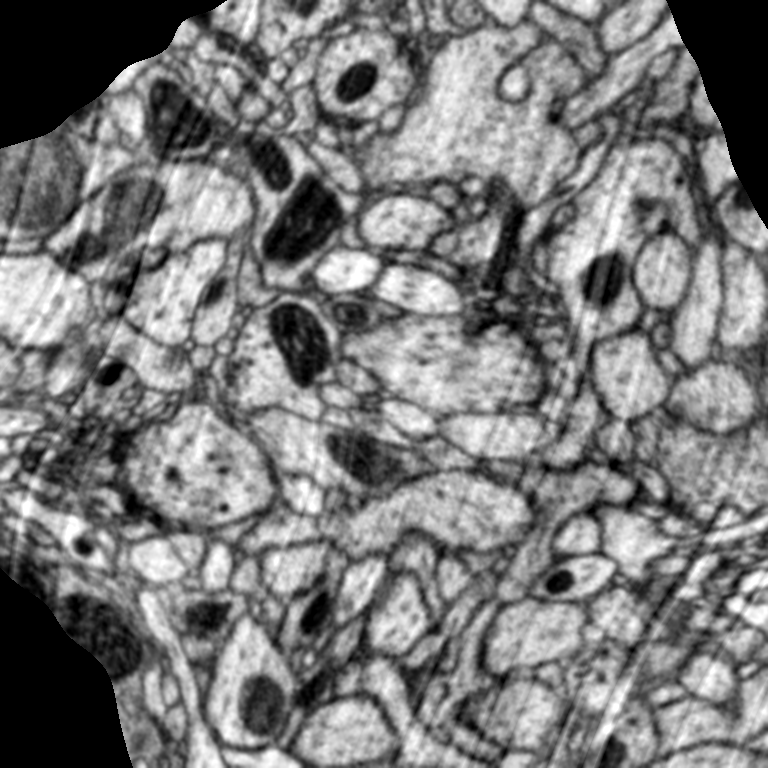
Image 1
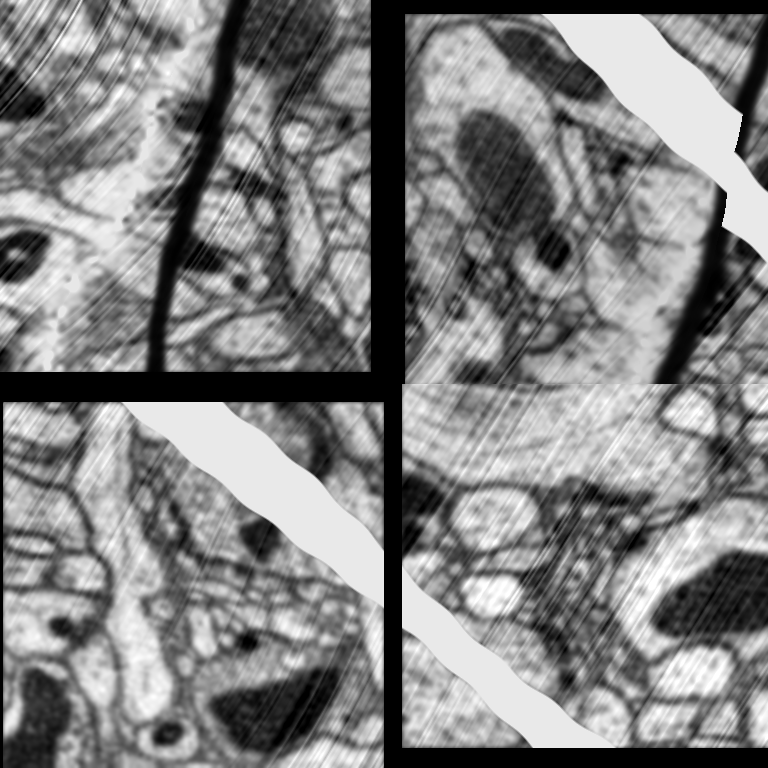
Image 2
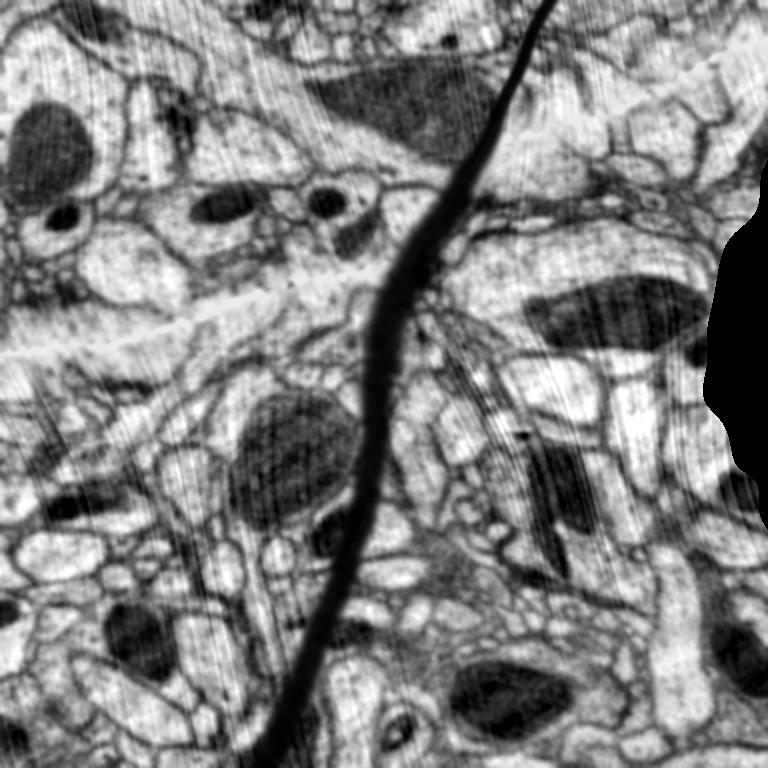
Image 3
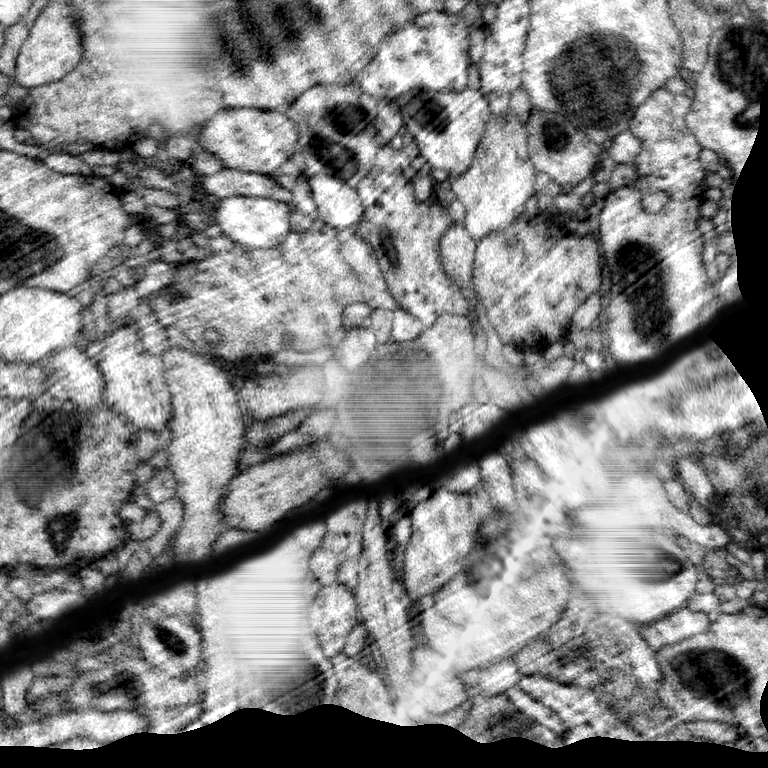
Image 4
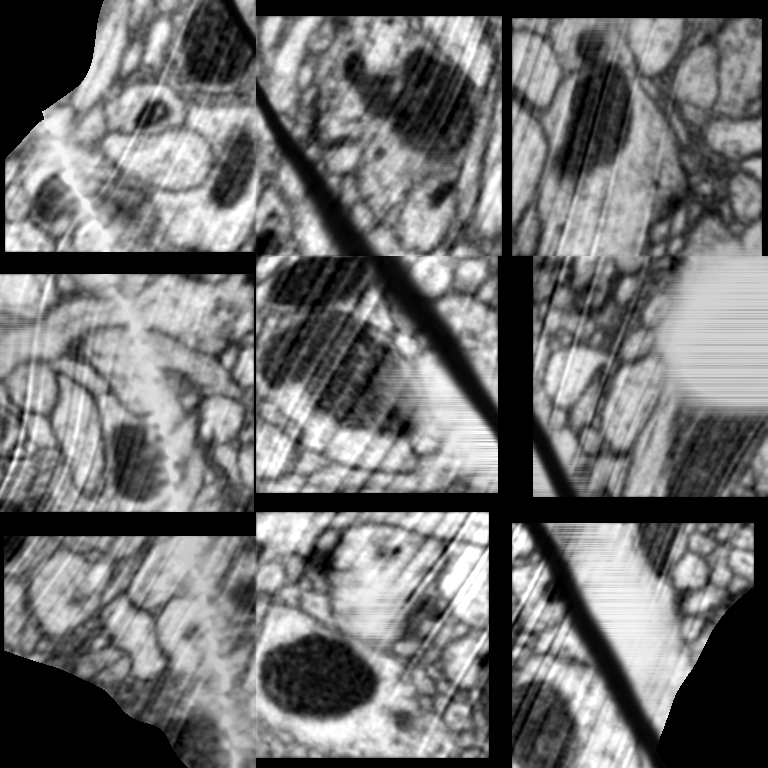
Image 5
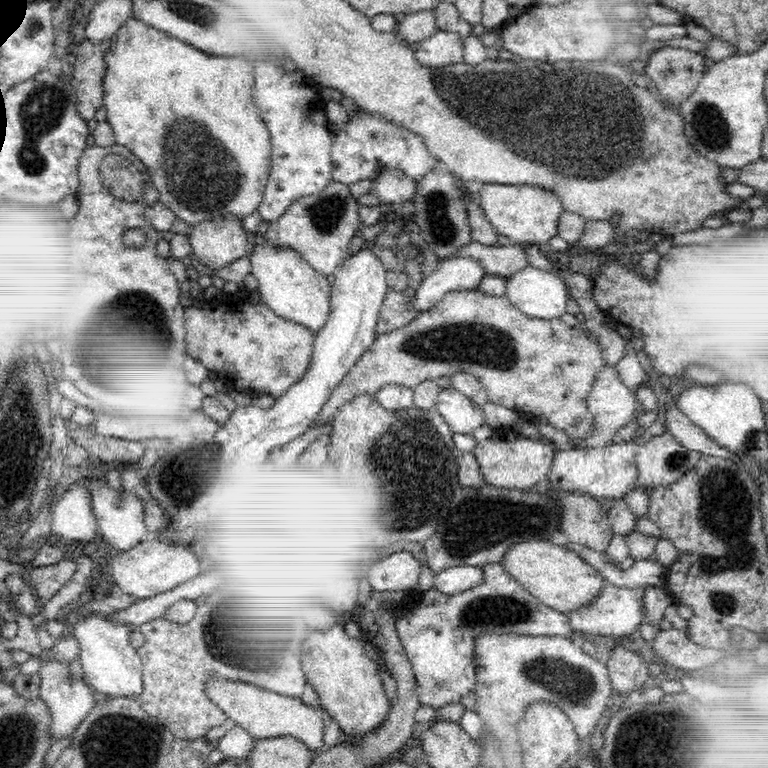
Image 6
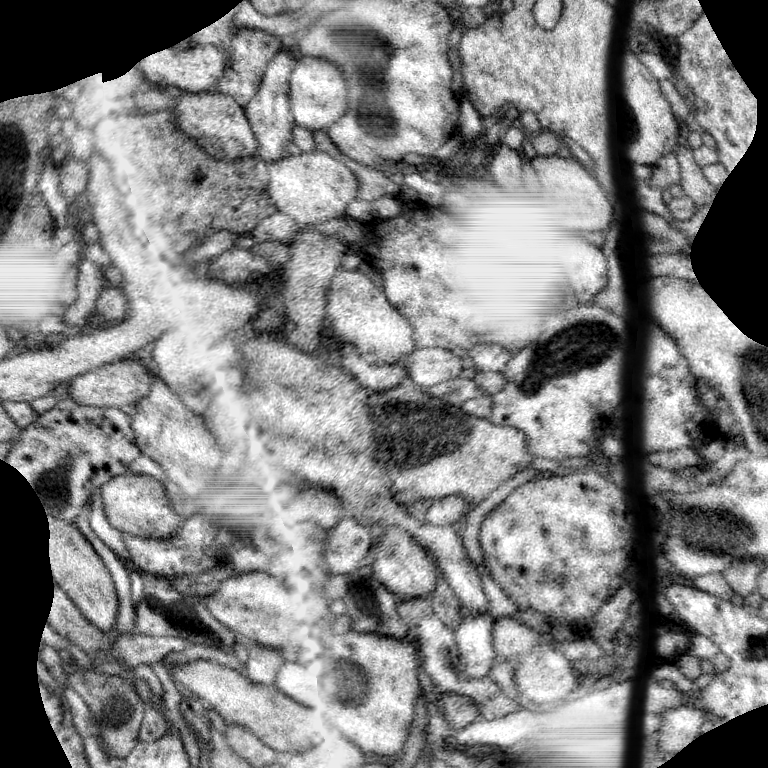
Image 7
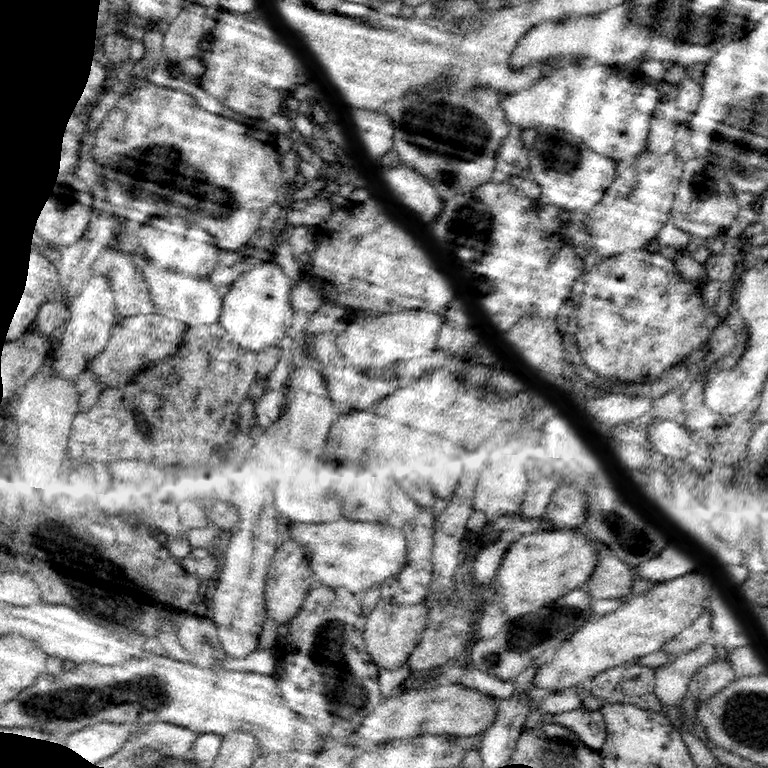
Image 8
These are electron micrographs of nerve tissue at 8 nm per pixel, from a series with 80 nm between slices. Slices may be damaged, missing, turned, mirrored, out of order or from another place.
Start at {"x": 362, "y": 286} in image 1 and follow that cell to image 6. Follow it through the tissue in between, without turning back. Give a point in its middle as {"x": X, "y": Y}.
{"x": 458, "y": 274}

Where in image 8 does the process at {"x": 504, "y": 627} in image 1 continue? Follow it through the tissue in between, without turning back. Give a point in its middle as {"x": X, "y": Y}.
{"x": 354, "y": 556}

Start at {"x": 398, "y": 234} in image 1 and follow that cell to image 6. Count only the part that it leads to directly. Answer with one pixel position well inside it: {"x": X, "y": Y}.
{"x": 527, "y": 214}

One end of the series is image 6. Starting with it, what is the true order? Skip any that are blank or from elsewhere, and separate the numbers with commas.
6, 5, 3, 4, 2, 8, 7, 1

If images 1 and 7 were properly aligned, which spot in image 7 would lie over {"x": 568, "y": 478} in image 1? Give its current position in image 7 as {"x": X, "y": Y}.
{"x": 287, "y": 299}

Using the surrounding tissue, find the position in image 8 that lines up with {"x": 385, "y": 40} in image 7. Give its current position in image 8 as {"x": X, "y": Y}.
{"x": 161, "y": 149}

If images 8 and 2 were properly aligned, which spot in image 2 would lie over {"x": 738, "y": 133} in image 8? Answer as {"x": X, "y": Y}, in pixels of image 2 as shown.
{"x": 514, "y": 165}

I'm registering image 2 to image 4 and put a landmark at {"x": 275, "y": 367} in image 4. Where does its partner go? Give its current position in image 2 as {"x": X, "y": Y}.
{"x": 43, "y": 406}

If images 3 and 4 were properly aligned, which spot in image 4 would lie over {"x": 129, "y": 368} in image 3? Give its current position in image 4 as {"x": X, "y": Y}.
{"x": 525, "y": 330}

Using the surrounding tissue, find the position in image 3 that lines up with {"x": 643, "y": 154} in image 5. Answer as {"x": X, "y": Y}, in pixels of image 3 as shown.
{"x": 627, "y": 261}

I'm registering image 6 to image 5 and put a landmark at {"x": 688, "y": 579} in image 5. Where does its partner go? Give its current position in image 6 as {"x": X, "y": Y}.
{"x": 436, "y": 41}

